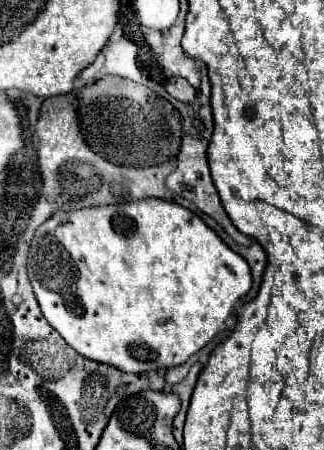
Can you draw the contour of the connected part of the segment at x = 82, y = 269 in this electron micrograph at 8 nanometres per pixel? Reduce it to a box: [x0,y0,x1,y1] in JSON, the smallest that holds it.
[28,200,252,372]

